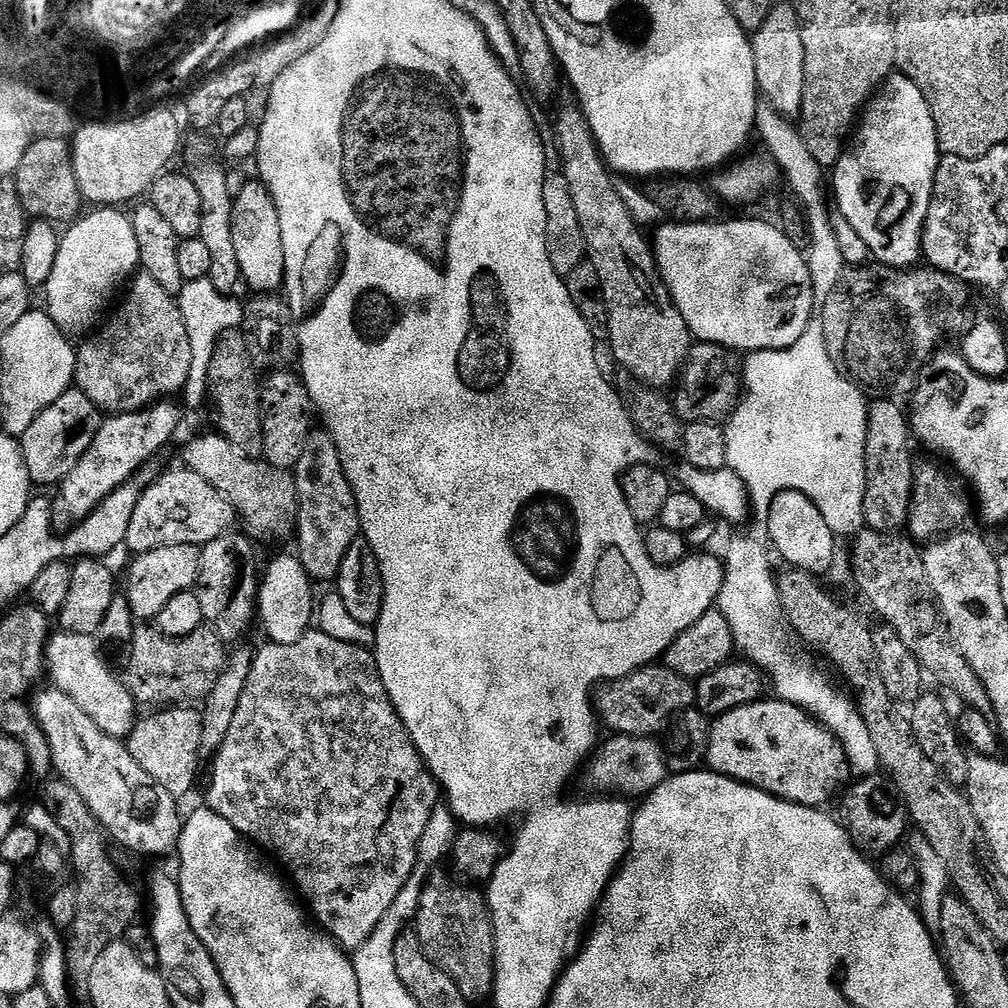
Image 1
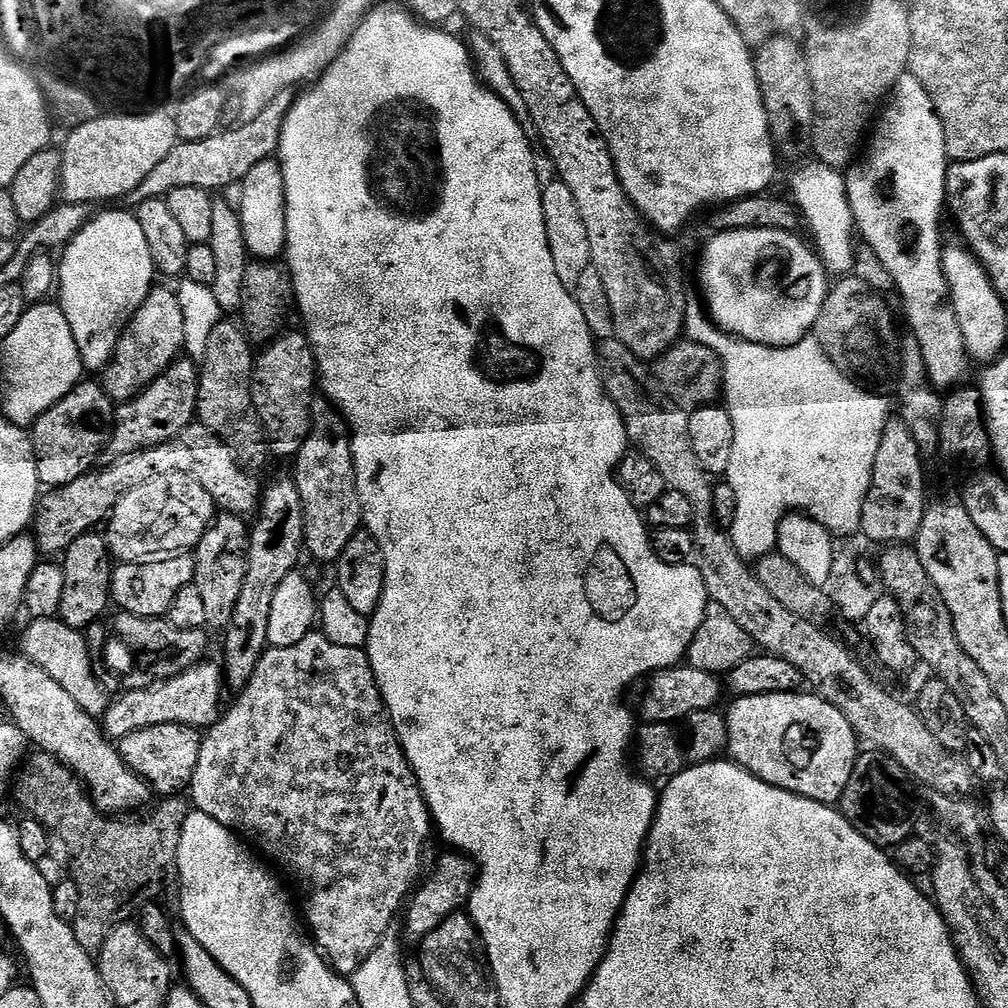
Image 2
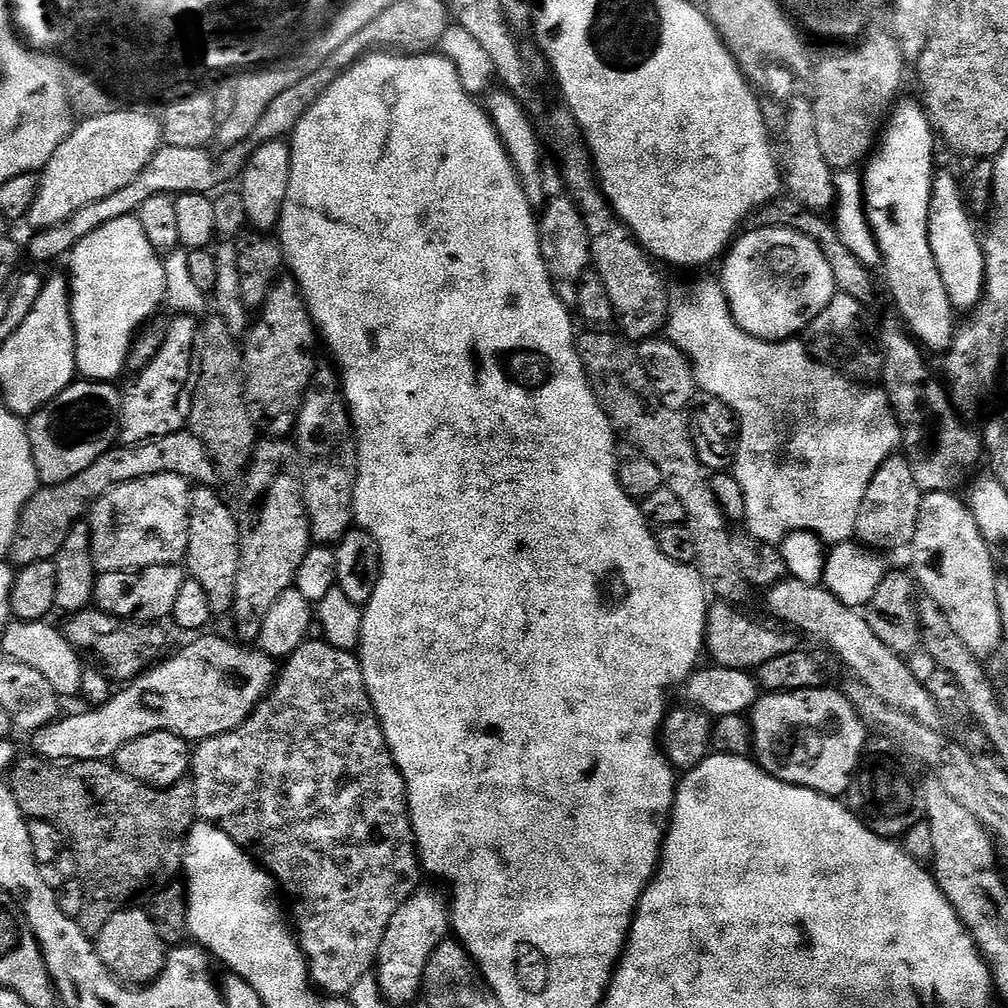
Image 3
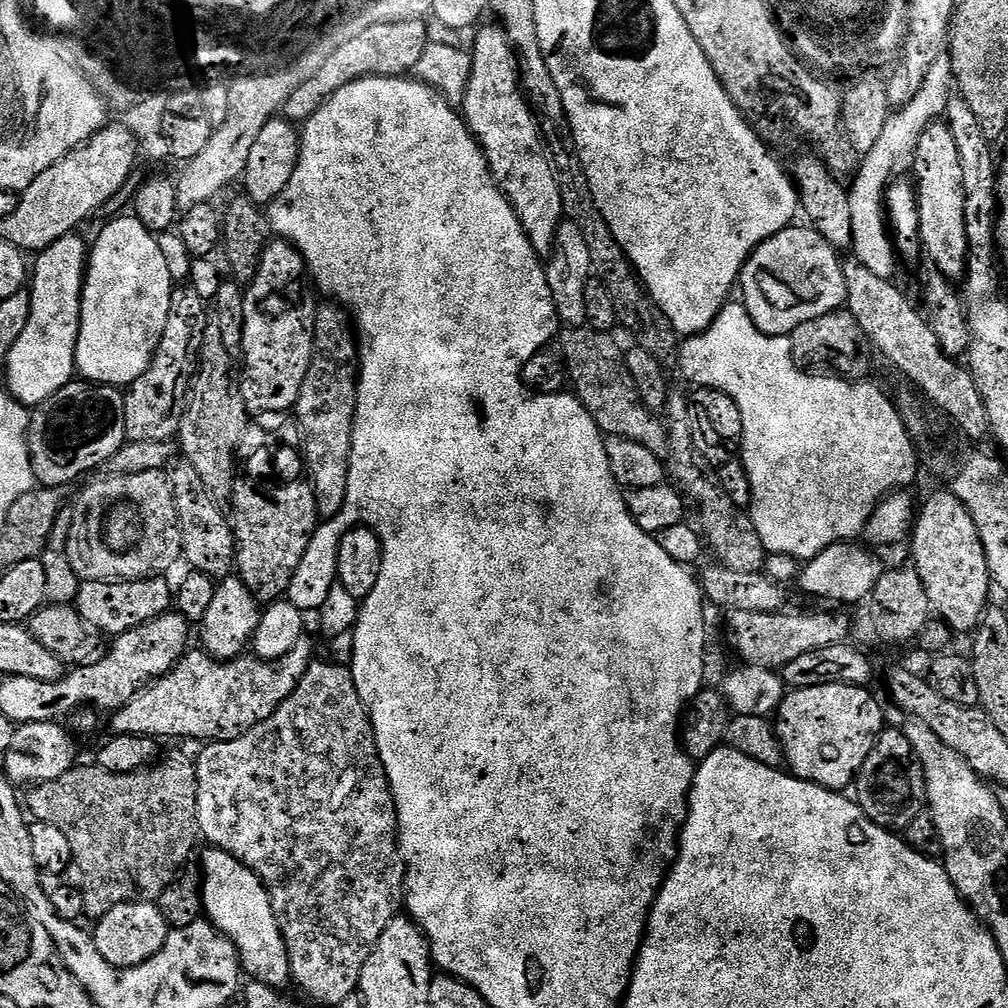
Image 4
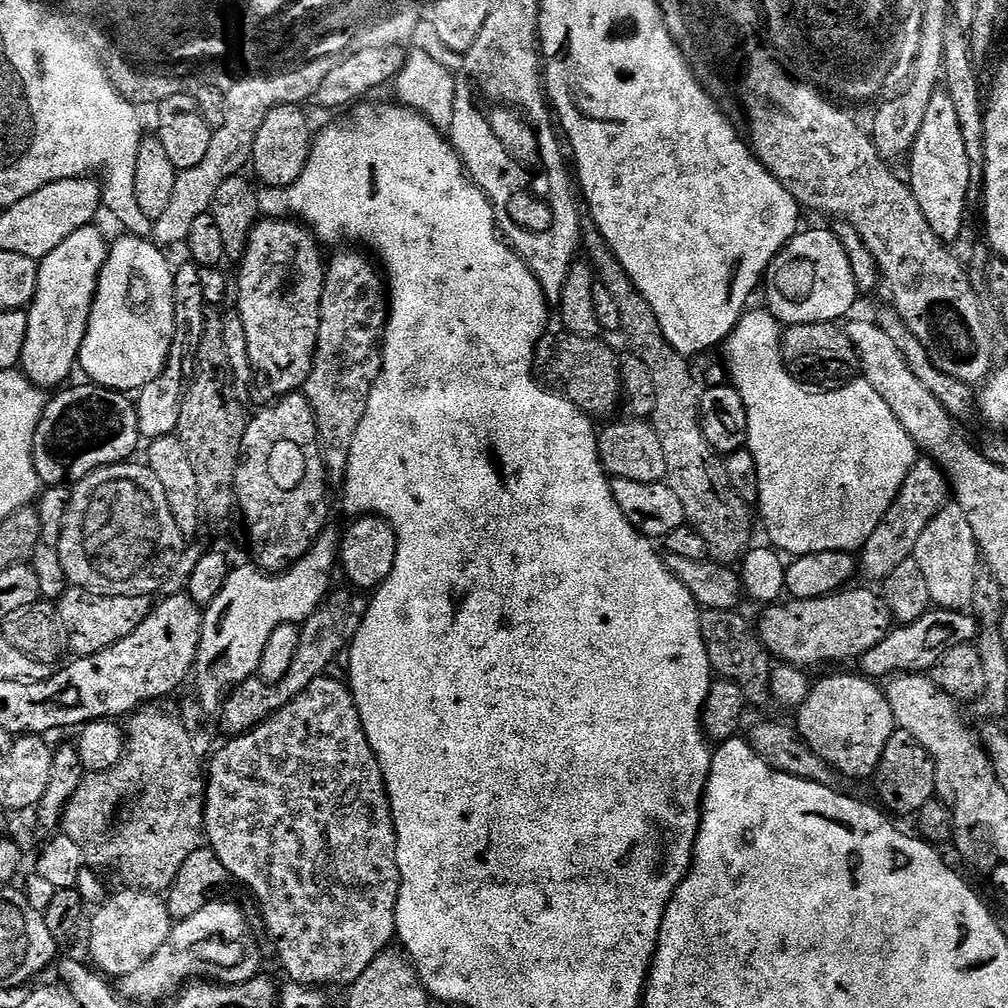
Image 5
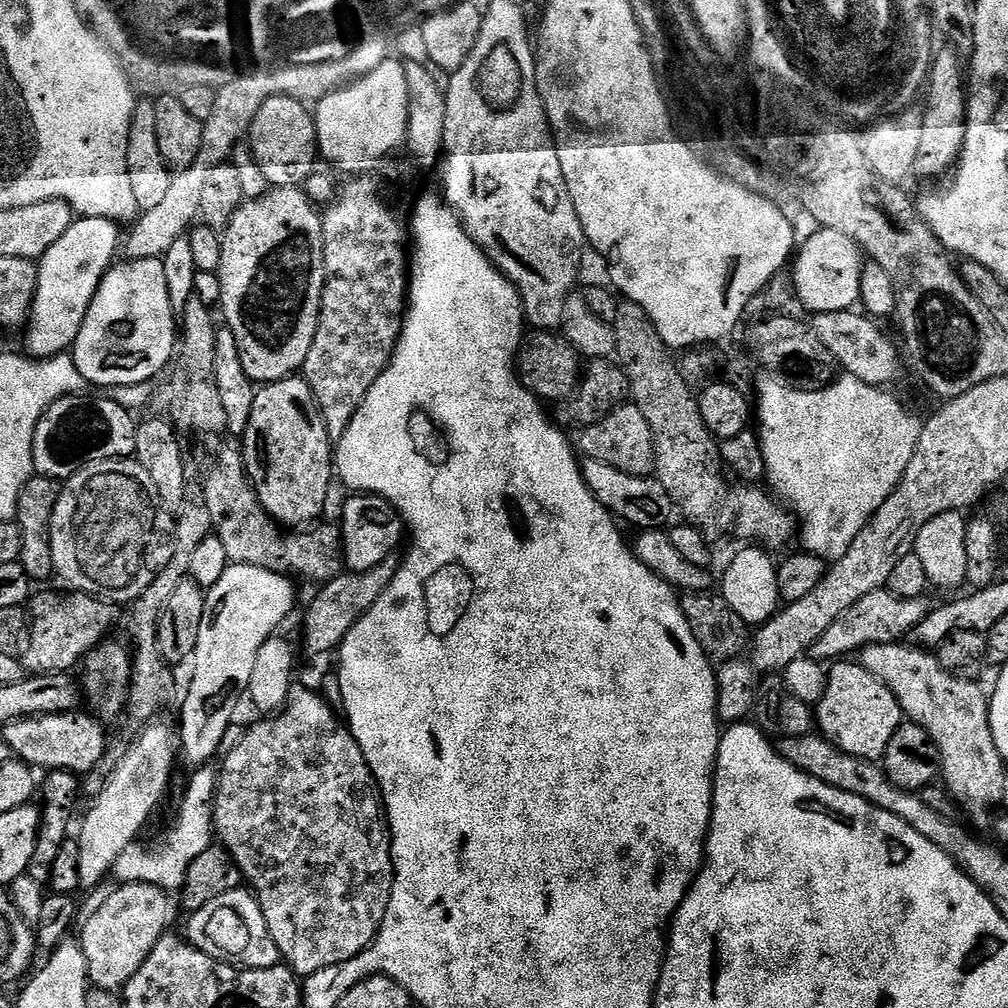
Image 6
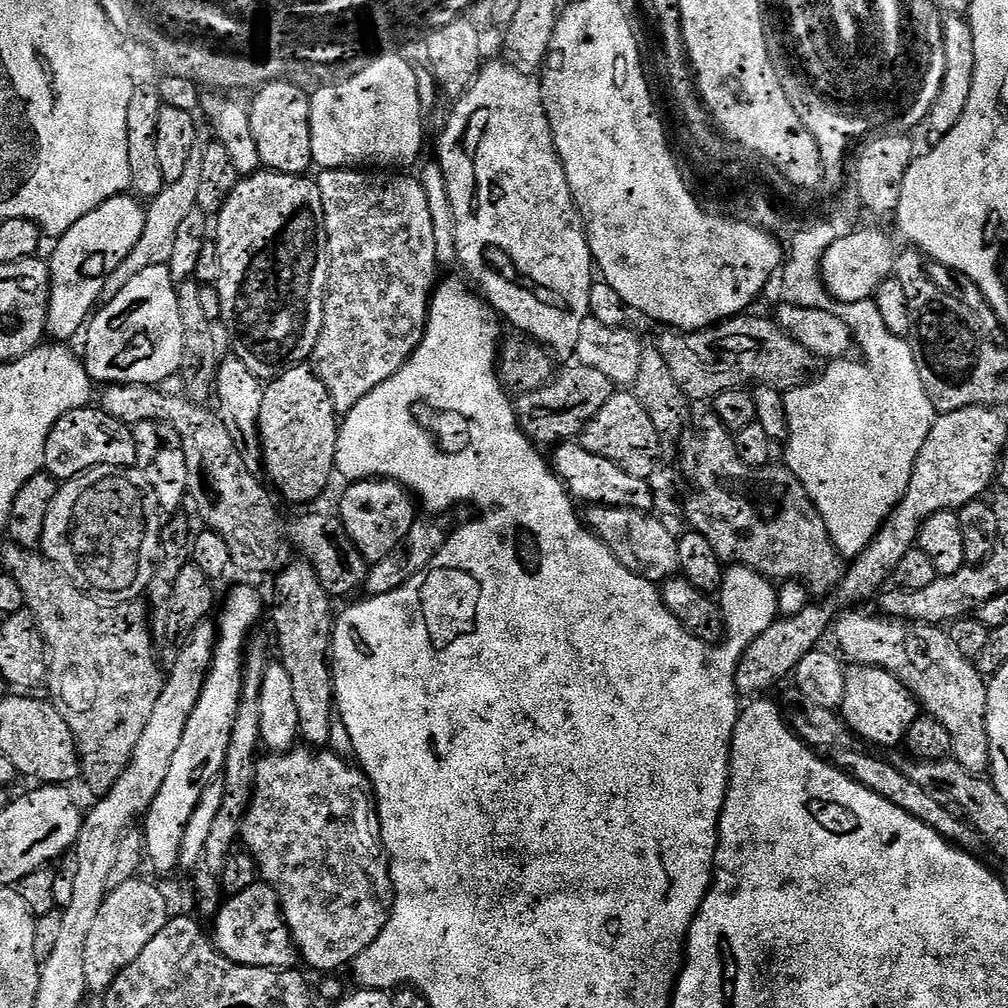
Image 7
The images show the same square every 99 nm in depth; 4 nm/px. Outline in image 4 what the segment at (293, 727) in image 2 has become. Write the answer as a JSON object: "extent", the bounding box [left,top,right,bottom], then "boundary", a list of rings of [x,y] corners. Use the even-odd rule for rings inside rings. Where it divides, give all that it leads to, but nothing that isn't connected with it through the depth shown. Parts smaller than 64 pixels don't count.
{"extent":[196,662,406,1004],"boundary":[[[313,662],[308,668],[306,674],[302,678],[302,682],[298,682],[298,686],[294,690],[294,694],[290,694],[290,698],[286,698],[286,702],[282,702],[282,706],[278,706],[278,710],[274,710],[274,714],[270,718],[266,718],[266,722],[262,722],[258,726],[254,726],[254,730],[247,732],[242,738],[234,738],[233,740],[221,740],[212,742],[207,745],[208,748],[196,760],[196,773],[198,774],[198,822],[200,823],[200,835],[207,843],[214,848],[220,848],[224,852],[230,853],[234,858],[242,861],[249,870],[268,887],[268,893],[272,899],[272,909],[276,915],[276,921],[280,924],[280,929],[284,935],[284,941],[288,947],[288,957],[292,963],[292,975],[294,984],[301,988],[306,995],[312,1000],[317,1000],[320,1004],[344,1004],[353,995],[357,995],[360,987],[360,971],[362,966],[366,966],[366,962],[370,958],[370,954],[374,950],[374,946],[378,942],[378,938],[382,938],[382,932],[386,930],[386,926],[390,926],[390,922],[401,911],[402,905],[406,900],[406,868],[402,863],[402,857],[398,851],[398,825],[396,823],[396,803],[392,797],[392,787],[388,781],[386,770],[382,766],[382,758],[378,754],[378,746],[376,745],[376,735],[372,729],[372,719],[368,717],[368,707],[362,702],[362,698],[358,694],[358,686],[354,684],[351,667],[340,664],[320,664]]]}

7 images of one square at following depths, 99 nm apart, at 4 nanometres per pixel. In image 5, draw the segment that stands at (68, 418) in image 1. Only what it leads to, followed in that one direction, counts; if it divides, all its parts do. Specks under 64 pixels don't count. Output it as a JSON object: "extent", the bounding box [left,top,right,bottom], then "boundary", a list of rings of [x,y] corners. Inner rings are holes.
{"extent":[32,383,142,486],"boundary":[[[83,383],[77,388],[60,390],[65,392],[57,391],[57,396],[44,405],[32,443],[32,457],[41,485],[68,486],[107,464],[131,461],[136,447],[142,444],[135,403],[115,388]]]}

